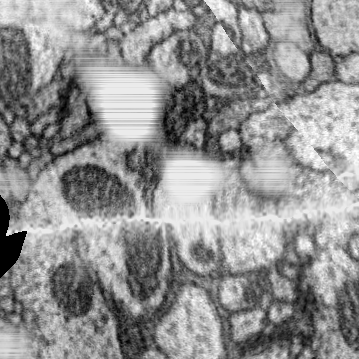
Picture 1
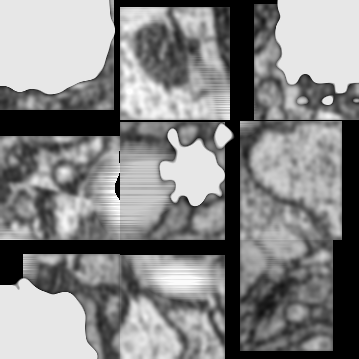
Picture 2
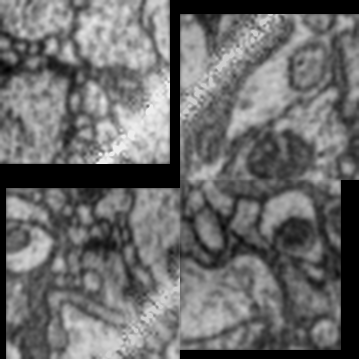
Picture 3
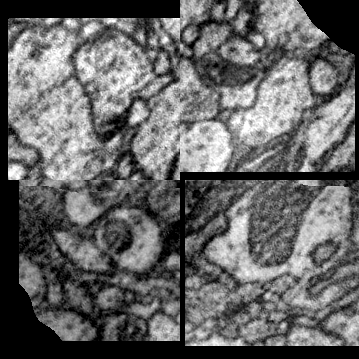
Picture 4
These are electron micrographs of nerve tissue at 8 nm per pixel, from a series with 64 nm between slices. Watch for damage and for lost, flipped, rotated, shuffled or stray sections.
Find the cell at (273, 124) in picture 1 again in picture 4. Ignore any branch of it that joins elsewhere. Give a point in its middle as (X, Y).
(113, 67)

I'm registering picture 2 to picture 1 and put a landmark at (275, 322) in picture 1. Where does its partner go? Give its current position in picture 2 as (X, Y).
(15, 232)

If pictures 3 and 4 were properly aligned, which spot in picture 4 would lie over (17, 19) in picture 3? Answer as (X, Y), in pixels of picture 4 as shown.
(123, 54)

